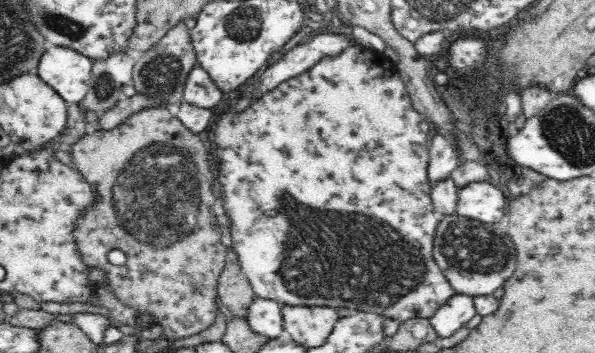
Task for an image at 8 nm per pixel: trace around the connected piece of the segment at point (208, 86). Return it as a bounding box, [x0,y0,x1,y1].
[183,63,224,109]

